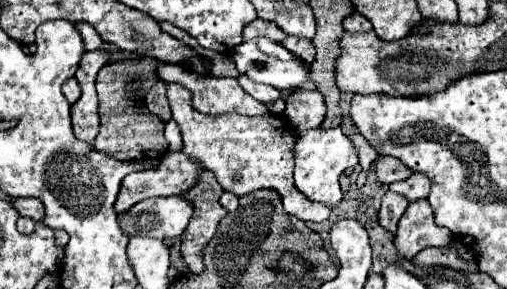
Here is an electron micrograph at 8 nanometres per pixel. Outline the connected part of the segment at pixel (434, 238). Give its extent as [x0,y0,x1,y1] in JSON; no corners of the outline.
[397,199,453,257]

